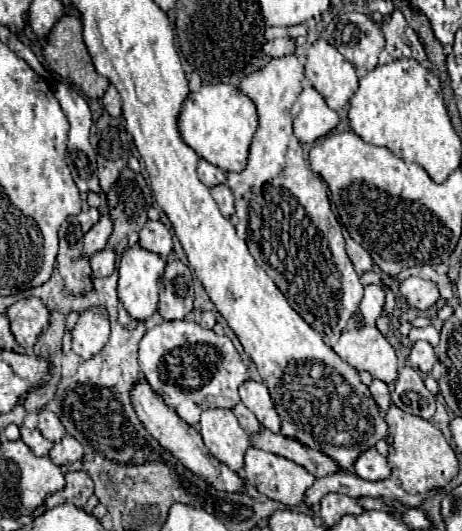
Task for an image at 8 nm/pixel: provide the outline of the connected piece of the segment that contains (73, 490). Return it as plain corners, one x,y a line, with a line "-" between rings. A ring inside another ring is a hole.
68,471
66,473
66,485
62,491
52,493
44,499
44,507
52,509
60,503
74,503
76,507
84,507
88,497
94,493
94,483
86,475
86,471

